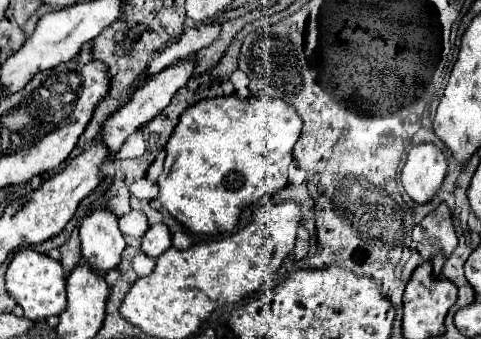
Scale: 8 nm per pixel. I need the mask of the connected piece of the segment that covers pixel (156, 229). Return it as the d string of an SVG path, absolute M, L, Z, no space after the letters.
M154 224L146 230L146 234L142 236L142 252L146 256L158 258L164 250L168 250L172 246L172 238L170 238L170 230L166 224Z

